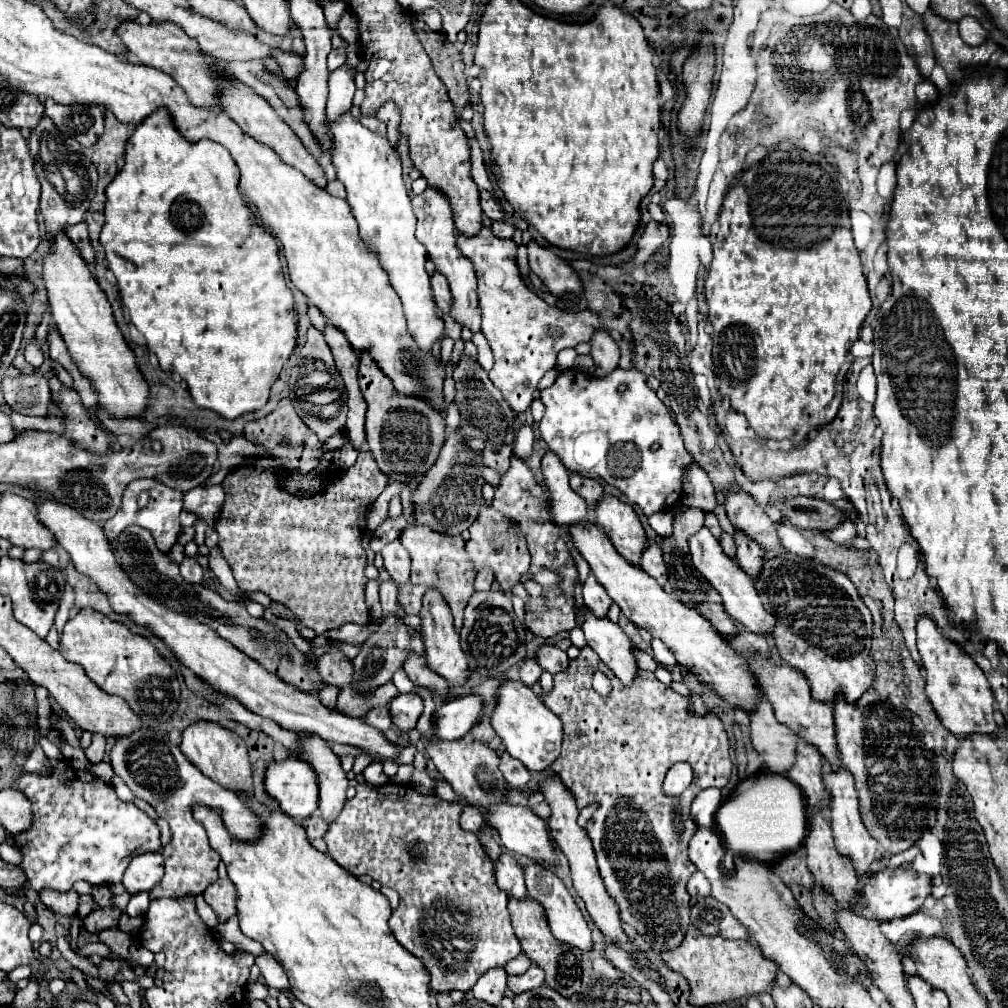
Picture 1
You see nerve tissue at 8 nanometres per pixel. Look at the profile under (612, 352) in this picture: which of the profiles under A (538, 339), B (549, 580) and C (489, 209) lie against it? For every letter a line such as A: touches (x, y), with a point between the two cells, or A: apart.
A: touches (593, 332)
B: apart
C: apart

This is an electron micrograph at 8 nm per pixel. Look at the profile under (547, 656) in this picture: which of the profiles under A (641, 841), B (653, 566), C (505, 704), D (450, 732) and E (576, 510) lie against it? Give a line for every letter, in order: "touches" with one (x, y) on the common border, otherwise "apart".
A: touches (562, 669)
B: apart
C: apart
D: apart
E: apart

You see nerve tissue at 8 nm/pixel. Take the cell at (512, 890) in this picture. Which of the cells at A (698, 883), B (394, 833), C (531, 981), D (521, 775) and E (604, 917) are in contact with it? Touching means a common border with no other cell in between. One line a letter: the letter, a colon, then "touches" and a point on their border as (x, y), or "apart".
A: apart
B: touches (497, 884)
C: apart
D: apart
E: apart

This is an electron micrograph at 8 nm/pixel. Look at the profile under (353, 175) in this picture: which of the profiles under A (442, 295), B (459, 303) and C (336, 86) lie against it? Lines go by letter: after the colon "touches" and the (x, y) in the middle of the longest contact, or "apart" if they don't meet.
A: touches (432, 292)
B: touches (415, 228)
C: touches (338, 117)

